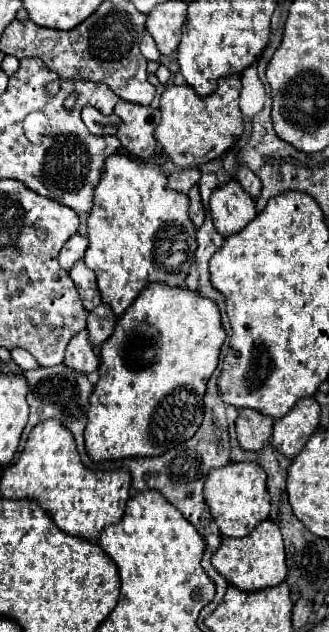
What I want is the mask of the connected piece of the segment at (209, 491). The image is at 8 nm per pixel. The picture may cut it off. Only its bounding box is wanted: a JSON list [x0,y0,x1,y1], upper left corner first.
[204,462,270,538]

